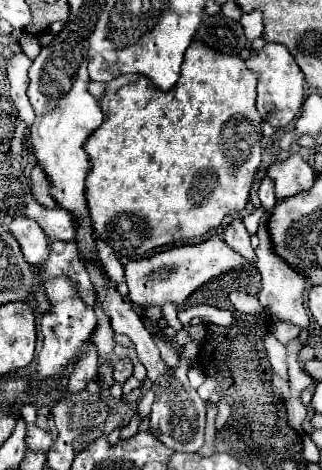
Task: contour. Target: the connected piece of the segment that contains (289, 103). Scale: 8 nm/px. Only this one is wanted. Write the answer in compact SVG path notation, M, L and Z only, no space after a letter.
M265 44L261 50L251 52L251 56L245 60L245 66L259 74L257 84L257 110L265 122L269 122L275 128L287 126L301 110L305 100L305 76L301 68L297 66L295 58L289 54L289 50L283 44Z

